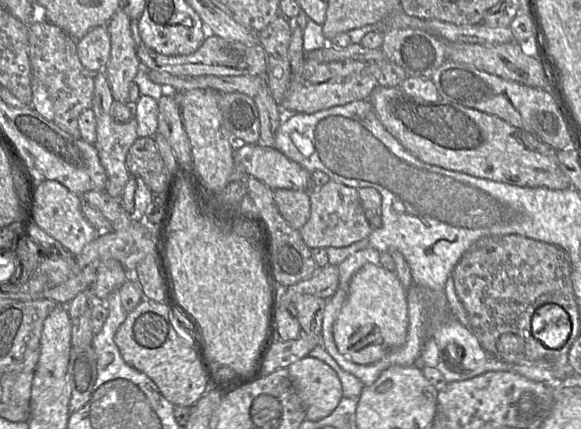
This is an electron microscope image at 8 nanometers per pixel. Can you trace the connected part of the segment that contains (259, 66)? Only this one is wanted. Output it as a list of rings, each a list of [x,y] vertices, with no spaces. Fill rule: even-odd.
[[[208,34],[200,48],[189,55],[165,56],[146,45],[137,46],[136,53],[143,68],[167,72],[174,76],[264,76],[267,70],[266,53],[259,43],[247,46],[212,34]]]

